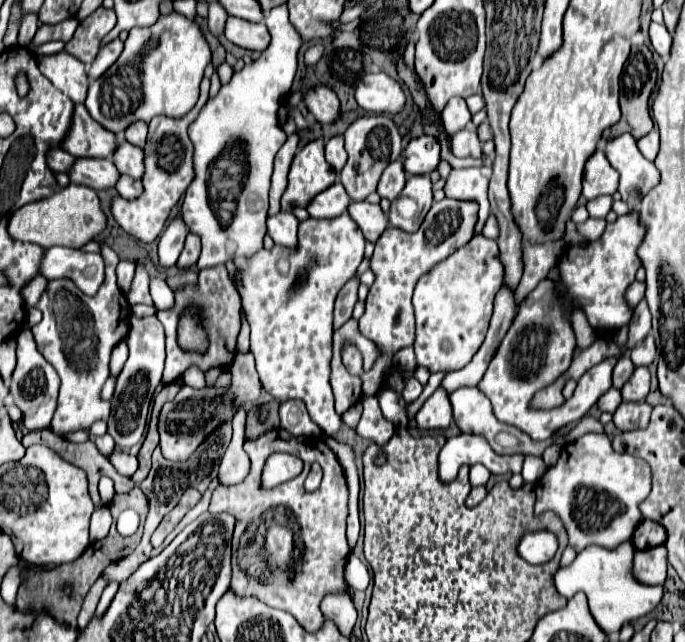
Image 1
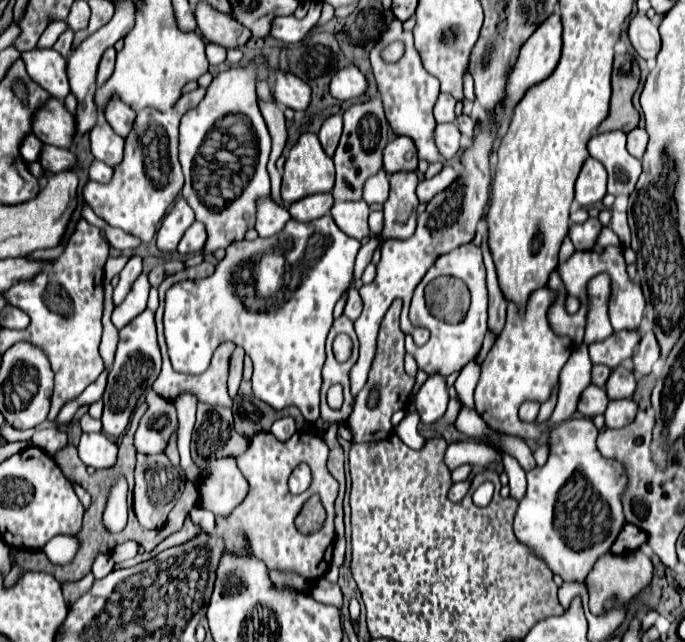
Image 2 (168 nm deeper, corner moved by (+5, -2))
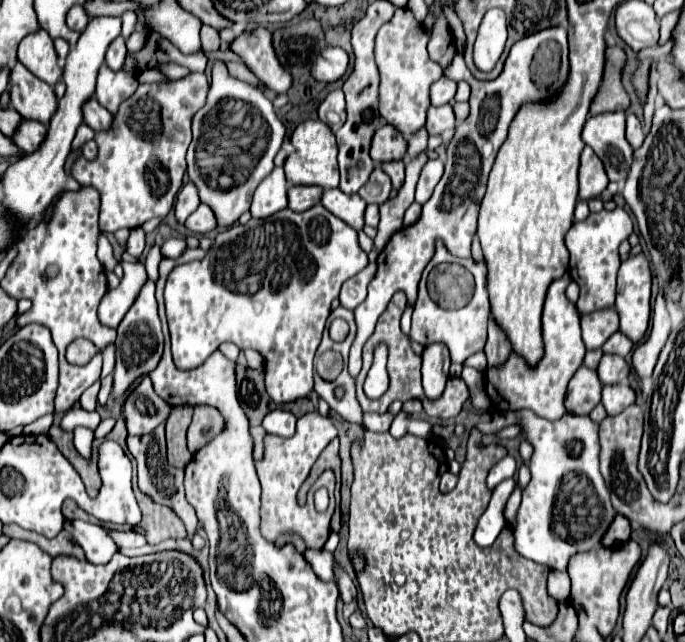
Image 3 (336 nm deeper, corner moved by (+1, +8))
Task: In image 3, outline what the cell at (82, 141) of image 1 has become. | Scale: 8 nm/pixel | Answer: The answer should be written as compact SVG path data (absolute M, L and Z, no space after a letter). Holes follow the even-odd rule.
M15 62L9 72L11 106L23 116L31 120L39 120L47 124L57 110L57 98L49 84L35 78L21 62Z

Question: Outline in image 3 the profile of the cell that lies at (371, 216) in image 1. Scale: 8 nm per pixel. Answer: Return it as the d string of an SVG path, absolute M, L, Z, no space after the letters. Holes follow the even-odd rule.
M339 188L333 190L323 190L323 198L321 204L335 214L337 218L341 218L343 222L347 222L349 226L353 226L355 230L363 228L363 214L365 214L365 206L363 200L359 198L359 194L343 194Z

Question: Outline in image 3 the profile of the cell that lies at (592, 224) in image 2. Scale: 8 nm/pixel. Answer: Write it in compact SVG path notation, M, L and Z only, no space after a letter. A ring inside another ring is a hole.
M617 206L611 212L601 210L597 214L589 214L581 222L573 222L569 232L565 234L565 246L571 254L569 274L581 288L577 300L577 310L581 314L591 314L595 310L603 310L615 304L615 278L621 264L617 248L623 240L631 236L631 232L633 232L633 224L629 214Z

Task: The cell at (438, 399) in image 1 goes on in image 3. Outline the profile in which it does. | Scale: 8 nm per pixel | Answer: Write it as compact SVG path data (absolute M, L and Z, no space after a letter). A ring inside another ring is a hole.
M441 342L423 348L423 390L429 398L439 398L443 394L445 382L449 378L449 350Z

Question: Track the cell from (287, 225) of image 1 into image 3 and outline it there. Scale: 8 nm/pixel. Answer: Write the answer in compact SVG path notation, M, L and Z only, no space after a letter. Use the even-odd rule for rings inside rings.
M275 168L255 190L251 216L253 218L267 218L279 210L287 208L287 182L283 168Z

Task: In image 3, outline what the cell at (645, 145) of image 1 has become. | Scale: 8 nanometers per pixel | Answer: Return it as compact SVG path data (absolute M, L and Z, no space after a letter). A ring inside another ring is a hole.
M627 112L627 128L625 128L625 136L627 136L627 142L633 146L633 148L639 148L645 140L645 134L643 134L643 128L641 128L641 122L637 120L637 116L633 112Z

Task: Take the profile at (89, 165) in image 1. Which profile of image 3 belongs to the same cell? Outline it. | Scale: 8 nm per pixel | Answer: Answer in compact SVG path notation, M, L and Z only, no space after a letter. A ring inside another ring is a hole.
M23 118L23 122L21 122L19 130L15 130L15 134L13 134L13 136L9 136L9 138L11 138L11 140L13 140L13 144L15 144L15 146L19 146L23 152L31 154L31 152L33 152L33 150L37 150L37 148L39 148L39 144L43 142L45 132L47 132L45 124Z

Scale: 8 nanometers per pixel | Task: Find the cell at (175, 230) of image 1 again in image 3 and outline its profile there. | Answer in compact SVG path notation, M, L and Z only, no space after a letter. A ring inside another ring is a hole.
M187 182L181 188L179 196L177 196L177 204L175 204L175 216L177 216L177 220L183 224L187 220L187 216L197 210L199 204L201 204L201 200L199 200L199 194L197 194L197 186L193 182Z

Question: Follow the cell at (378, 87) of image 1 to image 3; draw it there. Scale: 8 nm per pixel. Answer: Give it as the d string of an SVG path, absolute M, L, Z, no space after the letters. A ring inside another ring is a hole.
M327 46L327 50L323 50L319 58L315 58L311 76L319 82L335 82L345 74L347 64L349 64L349 56L343 48Z

